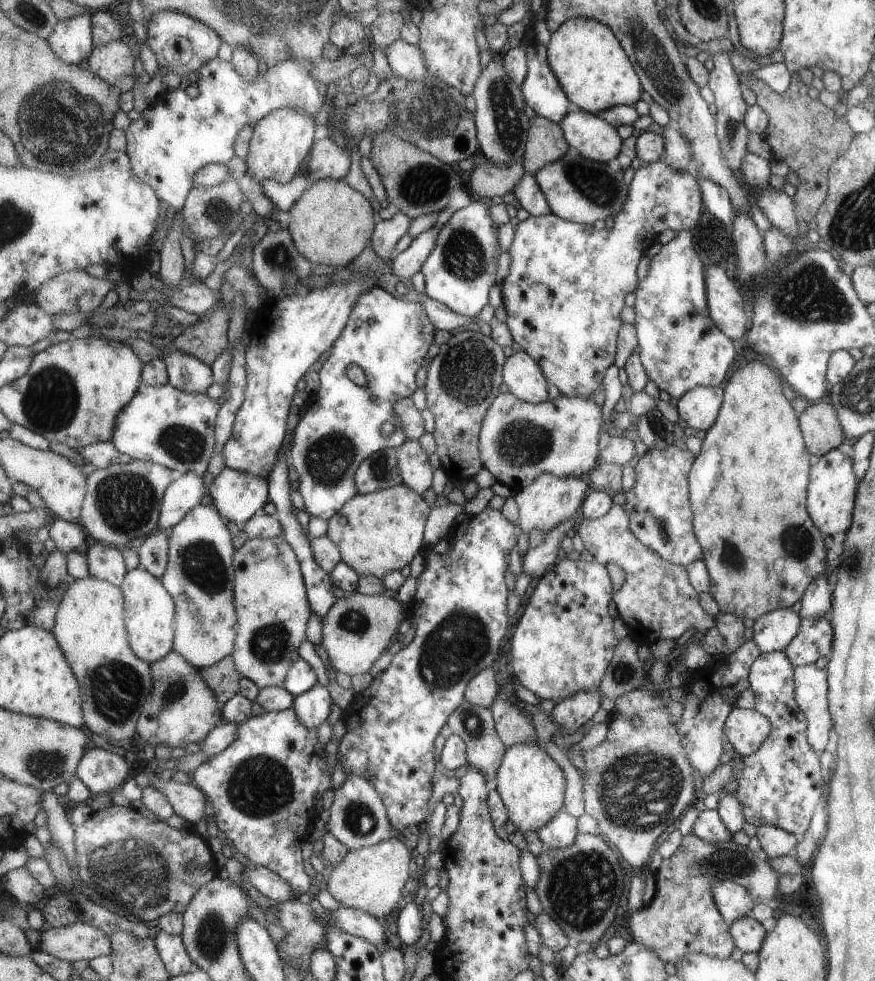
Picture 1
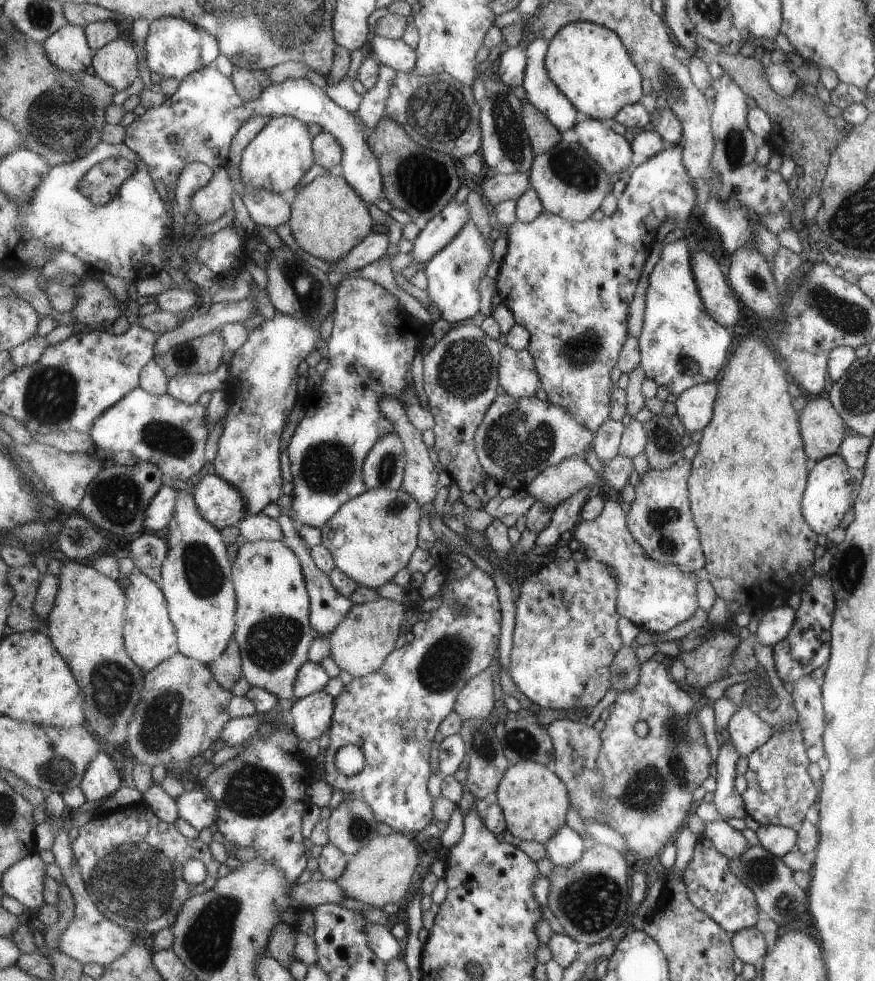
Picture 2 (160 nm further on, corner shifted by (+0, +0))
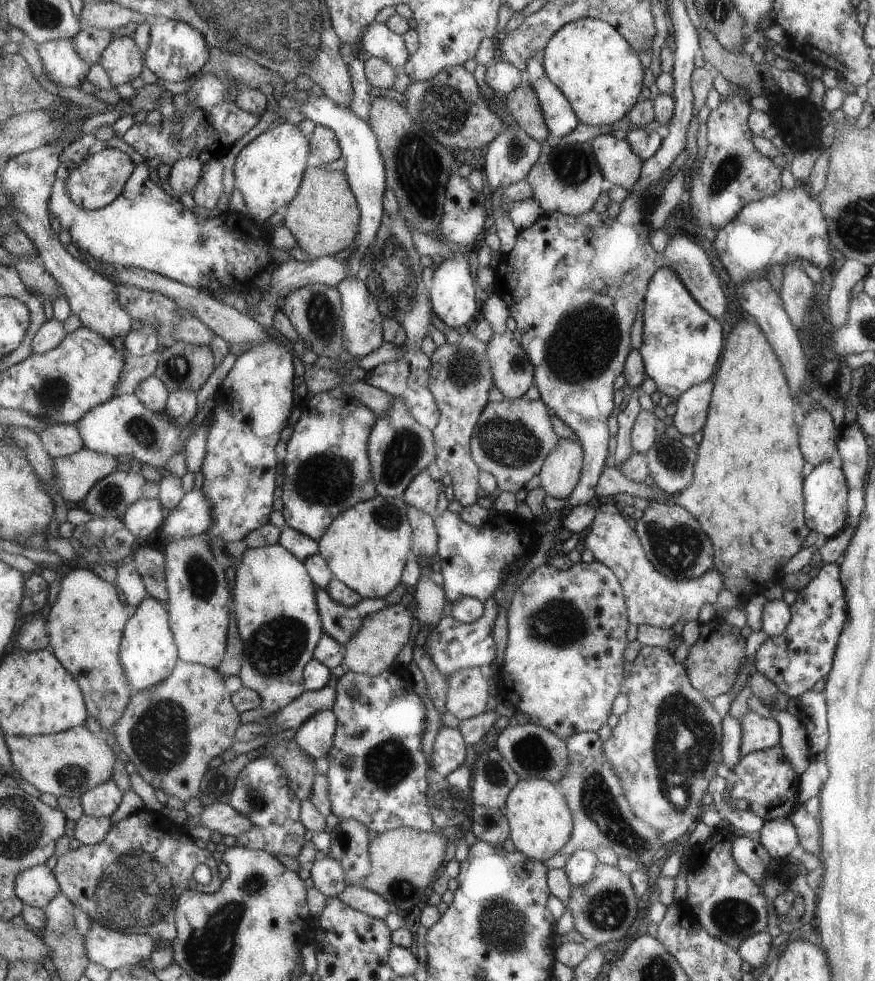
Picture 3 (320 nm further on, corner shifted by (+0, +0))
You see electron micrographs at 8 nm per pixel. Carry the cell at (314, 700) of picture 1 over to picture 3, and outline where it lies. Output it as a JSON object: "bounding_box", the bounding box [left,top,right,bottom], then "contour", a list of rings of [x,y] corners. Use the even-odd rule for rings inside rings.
{"bounding_box":[290,710,338,758],"contour":[[[333,710],[318,712],[290,734],[291,738],[311,757],[327,758],[334,746],[337,731],[338,716]]]}

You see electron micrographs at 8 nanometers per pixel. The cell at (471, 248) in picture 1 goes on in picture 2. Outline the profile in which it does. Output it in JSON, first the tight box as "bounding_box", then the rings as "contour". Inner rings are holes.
{"bounding_box":[423,221,493,326],"contour":[[[472,221],[467,222],[459,235],[423,266],[428,278],[427,292],[430,301],[441,308],[443,319],[451,326],[469,323],[481,306],[479,286],[488,266],[493,262],[493,243],[478,229]]]}

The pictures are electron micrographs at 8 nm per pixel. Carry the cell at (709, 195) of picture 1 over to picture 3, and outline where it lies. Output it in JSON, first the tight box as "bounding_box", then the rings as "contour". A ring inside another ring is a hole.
{"bounding_box":[713,184,832,284],"contour":[[[796,184],[792,190],[782,188],[773,196],[751,202],[734,220],[717,229],[713,246],[733,284],[764,278],[768,266],[777,262],[783,266],[807,260],[820,270],[831,264],[829,248],[832,245],[827,240],[826,220],[817,201],[809,198],[803,189]]]}

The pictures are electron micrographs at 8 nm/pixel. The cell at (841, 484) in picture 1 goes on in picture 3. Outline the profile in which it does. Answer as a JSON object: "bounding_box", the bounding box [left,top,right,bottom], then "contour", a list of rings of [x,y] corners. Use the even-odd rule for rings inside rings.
{"bounding_box":[802,461,847,539],"contour":[[[829,461],[817,464],[807,475],[802,483],[803,506],[805,506],[806,521],[811,523],[811,529],[816,534],[822,534],[829,539],[835,532],[839,532],[845,524],[845,514],[847,514],[847,486],[843,472],[837,466],[833,466]]]}

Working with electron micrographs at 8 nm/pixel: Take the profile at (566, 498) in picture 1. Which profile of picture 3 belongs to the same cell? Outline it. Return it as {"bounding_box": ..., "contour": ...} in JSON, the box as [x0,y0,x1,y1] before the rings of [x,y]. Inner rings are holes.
{"bounding_box":[538,439,585,498],"contour":[[[561,439],[538,474],[545,492],[556,498],[570,498],[582,478],[585,456],[580,441]]]}

